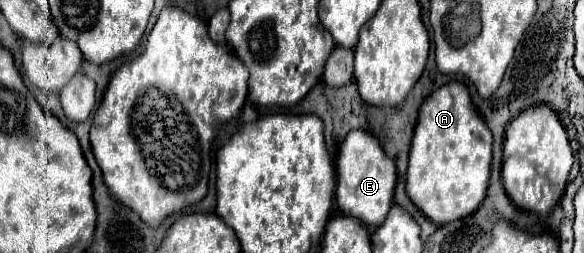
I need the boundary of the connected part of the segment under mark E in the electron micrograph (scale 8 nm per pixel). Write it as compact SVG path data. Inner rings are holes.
M349 131L347 137L339 145L337 155L337 191L335 201L343 215L359 219L363 225L379 227L391 205L393 205L393 191L395 191L395 163L385 155L377 137L367 131Z

